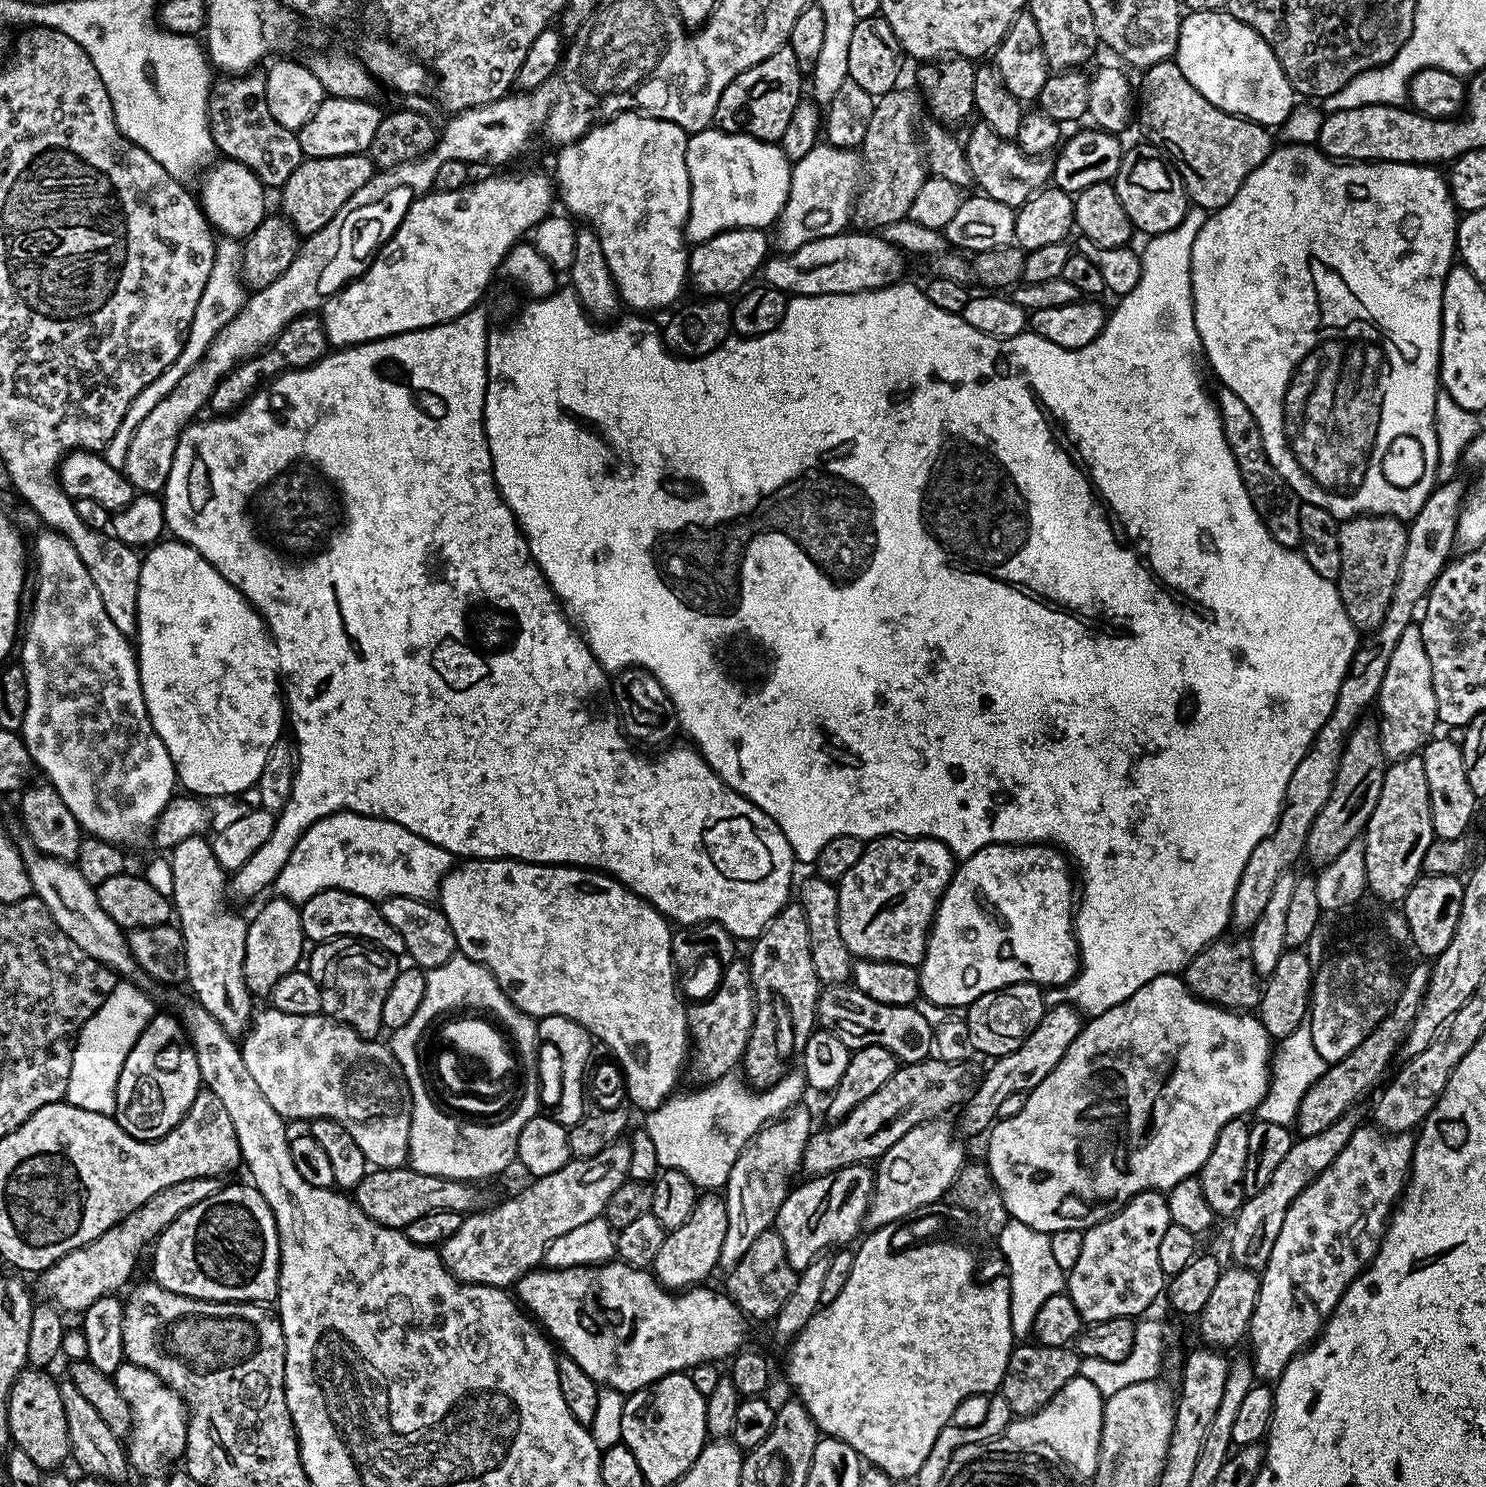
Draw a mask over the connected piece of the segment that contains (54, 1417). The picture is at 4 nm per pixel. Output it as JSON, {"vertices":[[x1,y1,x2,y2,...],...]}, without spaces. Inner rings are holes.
{"vertices":[[27,1367,20,1373,10,1390,8,1417,10,1418,11,1443,26,1450,26,1455,42,1470,56,1470,63,1460,69,1459,72,1447,66,1430,66,1410,62,1406,59,1383,48,1377,47,1371]]}

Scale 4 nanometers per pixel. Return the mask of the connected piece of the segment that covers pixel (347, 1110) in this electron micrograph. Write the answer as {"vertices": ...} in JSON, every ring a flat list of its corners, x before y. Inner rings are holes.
{"vertices":[[265,1006,261,1012,259,1009,253,1015,251,1024,248,1025,243,1033,240,1053,246,1062,246,1070,250,1070,250,1075,254,1078,254,1082,258,1082,258,1090,262,1090,262,1098,266,1098,266,1102,270,1102,270,1106,274,1106,274,1110,278,1110,278,1114,286,1122,293,1122,292,1120,305,1120,305,1122,333,1120,341,1124,346,1130,346,1134,350,1134,350,1138,354,1138,354,1143,357,1144,358,1150,362,1150,362,1154,368,1159,369,1165,373,1169,402,1168,405,1167,408,1158,408,1139,410,1138,410,1122,412,1121,412,1091,408,1085,407,1078,404,1076,402,1066,395,1054,392,1053,391,1047,387,1043,380,1043,379,1039,364,1040,354,1029,346,1027,345,1024,339,1024,337,1020,329,1020,323,1014,319,1016,282,1014,282,1010]]}

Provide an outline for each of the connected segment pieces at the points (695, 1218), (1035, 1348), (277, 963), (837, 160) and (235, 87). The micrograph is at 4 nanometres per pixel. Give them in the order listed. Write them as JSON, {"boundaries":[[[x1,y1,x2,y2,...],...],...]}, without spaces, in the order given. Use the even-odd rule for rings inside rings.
{"boundaries":[[[704,1194,690,1210,690,1218,682,1226,671,1229,665,1235,658,1258,654,1258,651,1271,657,1280,669,1290,687,1290,699,1285,712,1271,717,1271,722,1242,726,1238,726,1206,723,1195]],[[1020,1342,1015,1345,1006,1362,1006,1374,998,1389,999,1395,1010,1402,1010,1410,1017,1417,1028,1416,1037,1412,1068,1380,1080,1375,1081,1355,1072,1346,1046,1346,1035,1342]],[[275,898,268,900,256,912,256,917,251,917,248,933,246,934,246,962,244,963,244,977,246,986,252,991,253,997,267,997,271,993,272,987,286,974,297,971,300,955,304,952,306,941,302,930,302,918,300,909,291,900]],[[827,142,817,143,804,158,793,163,790,194,774,225,774,244,781,253,798,250,798,246,806,246,806,242,818,238,839,236,849,227,863,164,855,149,834,147]],[[234,74,220,79,213,83,209,95,209,124,217,151,225,159,247,166,266,188,283,187,304,155,296,132,279,126,271,117,263,75]]]}

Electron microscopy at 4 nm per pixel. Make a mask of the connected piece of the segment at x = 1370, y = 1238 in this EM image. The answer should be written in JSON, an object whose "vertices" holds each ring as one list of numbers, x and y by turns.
{"vertices":[[1361,1126,1354,1130,1354,1134,1350,1138,1347,1146,1339,1152,1339,1154,1330,1162,1330,1166,1326,1166,1322,1170,1322,1174,1318,1174,1318,1178,1314,1178,1306,1186,1306,1190,1302,1190,1302,1194,1298,1194,1298,1198,1294,1198,1294,1202,1290,1206,1290,1210,1286,1210,1286,1219,1282,1221,1282,1230,1278,1230,1278,1238,1274,1241,1274,1250,1270,1250,1270,1258,1266,1262,1266,1266,1259,1273,1260,1289,1256,1295,1256,1305,1254,1306,1254,1314,1248,1323,1247,1343,1252,1343,1252,1353,1250,1359,1252,1369,1256,1372,1257,1381,1275,1382,1280,1379,1282,1373,1286,1370,1288,1363,1296,1357,1297,1354,1303,1352,1317,1336,1324,1330,1324,1323,1328,1321,1333,1310,1338,1306,1338,1302,1342,1298,1342,1294,1350,1286,1350,1282,1354,1282,1354,1278,1358,1278,1361,1272,1371,1264,1372,1259,1376,1257,1376,1252,1380,1248,1380,1243,1384,1237,1384,1230,1388,1227,1388,1218,1392,1215,1393,1208,1396,1207,1405,1184,1408,1183,1410,1169,1412,1166,1412,1146,1414,1136,1412,1132,1386,1132,1383,1128,1375,1126]]}

